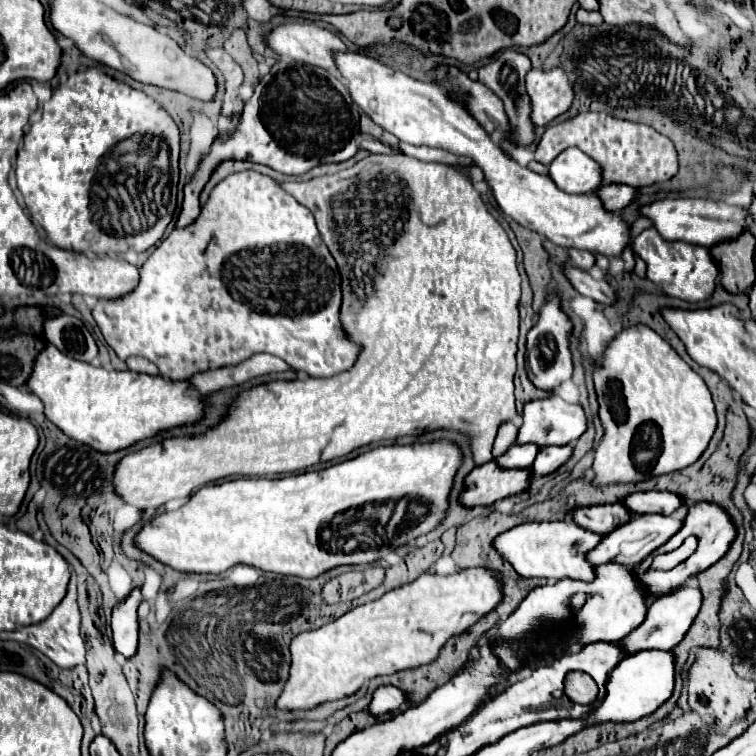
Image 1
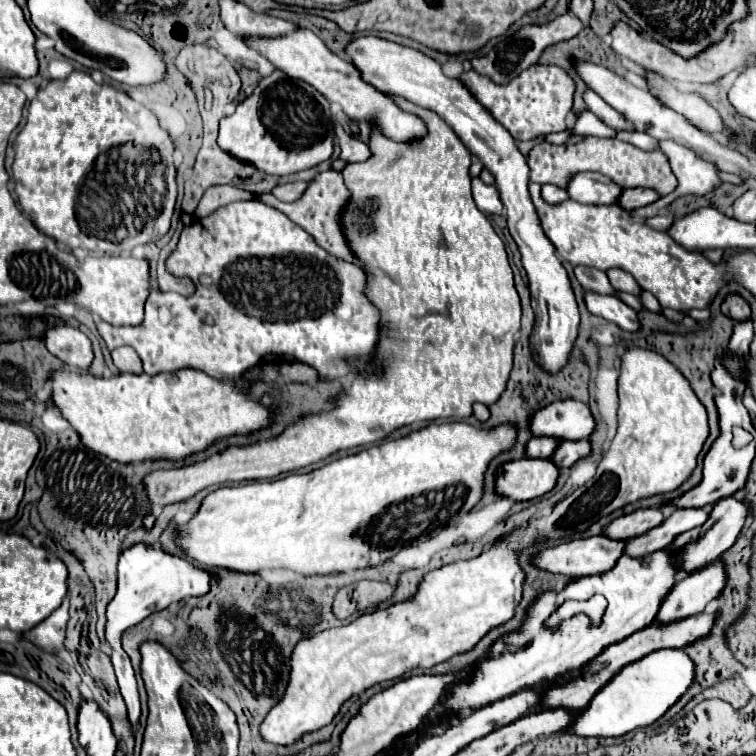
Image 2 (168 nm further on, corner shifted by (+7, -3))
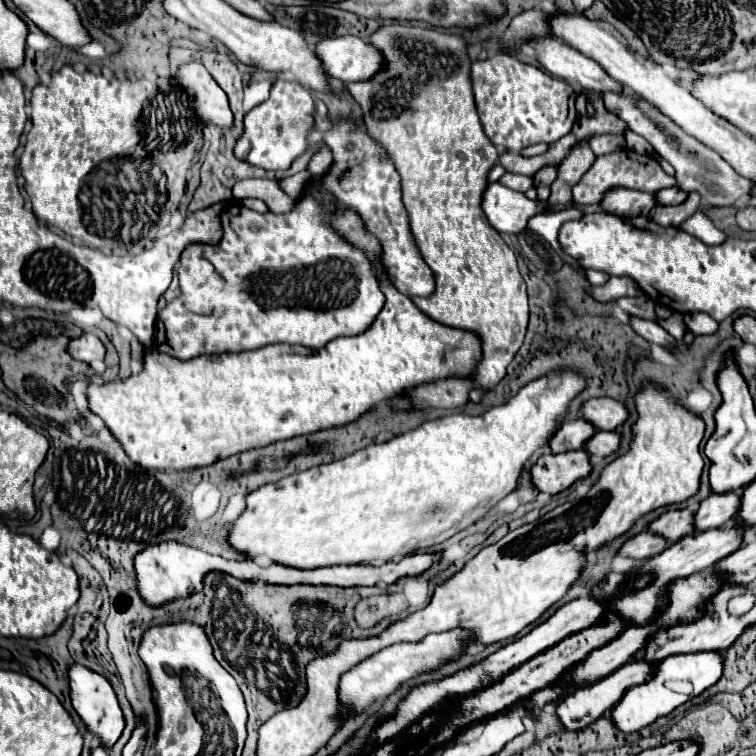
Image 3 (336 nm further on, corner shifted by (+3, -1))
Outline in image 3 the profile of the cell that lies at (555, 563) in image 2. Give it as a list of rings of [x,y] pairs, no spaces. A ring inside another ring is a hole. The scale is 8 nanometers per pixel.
[[[642,532],[624,544],[620,548],[620,554],[638,558],[638,560],[648,560],[652,556],[658,556],[666,548],[668,548],[668,540],[664,536],[658,536],[652,532]]]

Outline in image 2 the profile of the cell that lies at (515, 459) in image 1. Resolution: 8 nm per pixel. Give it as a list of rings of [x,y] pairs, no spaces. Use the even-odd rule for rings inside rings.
[[[530,438],[530,442],[526,444],[526,450],[524,450],[524,456],[526,458],[550,458],[554,448],[558,446],[558,440],[556,438]]]

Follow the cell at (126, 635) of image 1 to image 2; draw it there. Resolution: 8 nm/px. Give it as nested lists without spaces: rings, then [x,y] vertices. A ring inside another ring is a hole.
[[[144,544],[132,546],[128,550],[124,550],[120,554],[120,562],[118,562],[118,592],[112,598],[112,602],[108,604],[106,610],[106,642],[112,650],[110,660],[116,672],[116,680],[120,686],[120,692],[124,696],[124,702],[128,706],[128,716],[132,726],[138,722],[140,718],[140,700],[138,700],[138,688],[136,688],[136,678],[134,678],[134,670],[130,664],[128,654],[122,648],[122,636],[128,628],[136,626],[138,622],[142,622],[144,618],[148,618],[150,614],[168,608],[174,602],[180,602],[186,596],[202,596],[210,590],[210,580],[212,574],[184,558],[178,556],[170,556],[164,554],[162,550],[156,548],[148,548]]]

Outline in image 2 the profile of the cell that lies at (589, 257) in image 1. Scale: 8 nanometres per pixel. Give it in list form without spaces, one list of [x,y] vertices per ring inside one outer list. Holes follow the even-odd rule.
[[[574,266],[574,274],[584,290],[592,290],[600,294],[614,294],[614,288],[610,286],[604,272],[596,268],[588,268],[588,266]]]

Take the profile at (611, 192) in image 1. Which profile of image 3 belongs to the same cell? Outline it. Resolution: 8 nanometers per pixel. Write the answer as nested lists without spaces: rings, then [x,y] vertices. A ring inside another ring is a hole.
[[[672,186],[672,188],[656,192],[656,198],[658,198],[658,204],[682,204],[688,198],[688,194],[680,190],[678,186]]]

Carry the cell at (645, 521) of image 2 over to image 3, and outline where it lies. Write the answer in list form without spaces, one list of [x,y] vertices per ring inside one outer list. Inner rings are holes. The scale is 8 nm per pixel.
[[[670,510],[670,512],[662,514],[660,518],[656,518],[650,524],[650,530],[672,540],[672,542],[678,542],[680,538],[694,534],[694,512]]]

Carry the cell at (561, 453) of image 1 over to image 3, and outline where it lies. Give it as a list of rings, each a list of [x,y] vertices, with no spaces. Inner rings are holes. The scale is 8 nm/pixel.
[[[596,432],[592,436],[592,442],[588,442],[586,450],[592,454],[592,456],[610,456],[614,454],[618,448],[620,448],[620,432]]]

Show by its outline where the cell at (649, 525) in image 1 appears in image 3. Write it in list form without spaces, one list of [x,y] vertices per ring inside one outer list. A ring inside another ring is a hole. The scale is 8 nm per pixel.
[[[738,492],[710,494],[700,504],[700,510],[696,510],[696,532],[732,522],[736,518],[738,510],[740,510],[740,494]]]

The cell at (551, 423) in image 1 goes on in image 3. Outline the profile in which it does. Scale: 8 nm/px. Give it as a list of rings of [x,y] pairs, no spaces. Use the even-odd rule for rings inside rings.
[[[592,398],[584,404],[584,418],[596,422],[598,430],[614,430],[628,420],[630,412],[624,402],[614,398]]]

